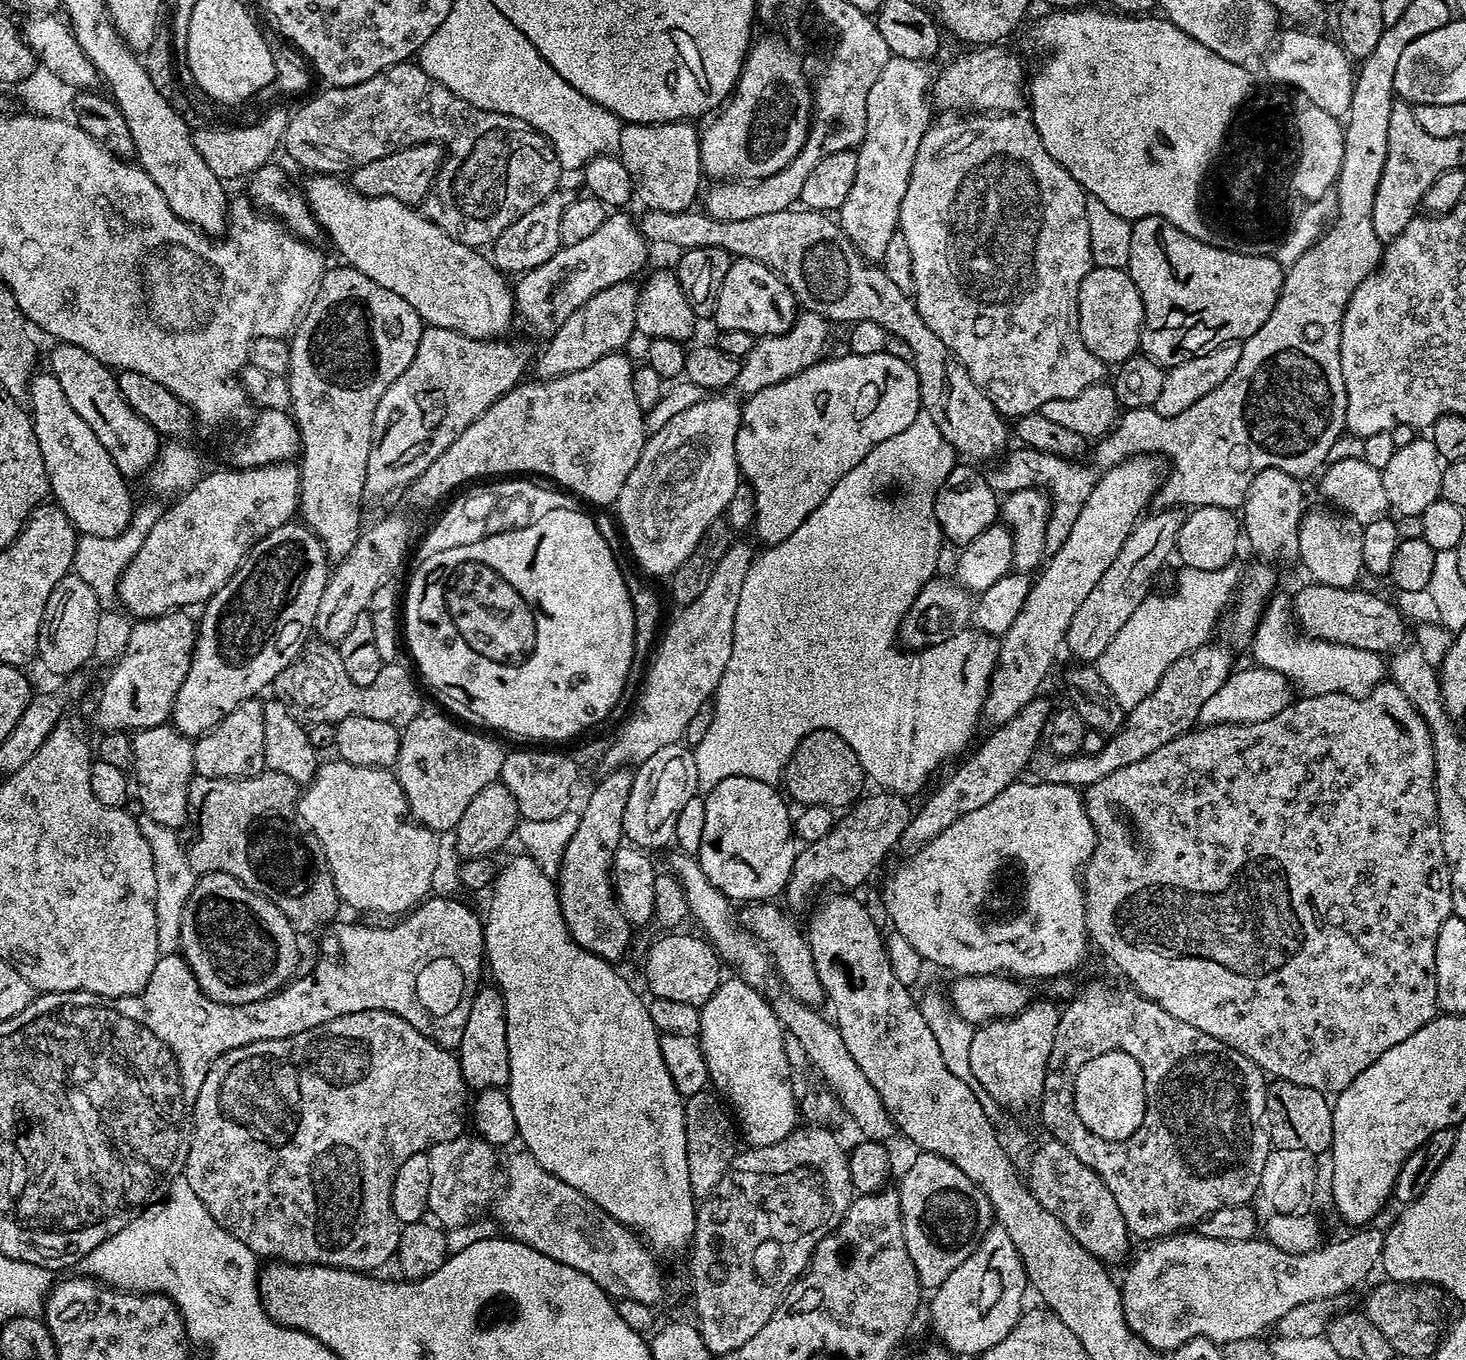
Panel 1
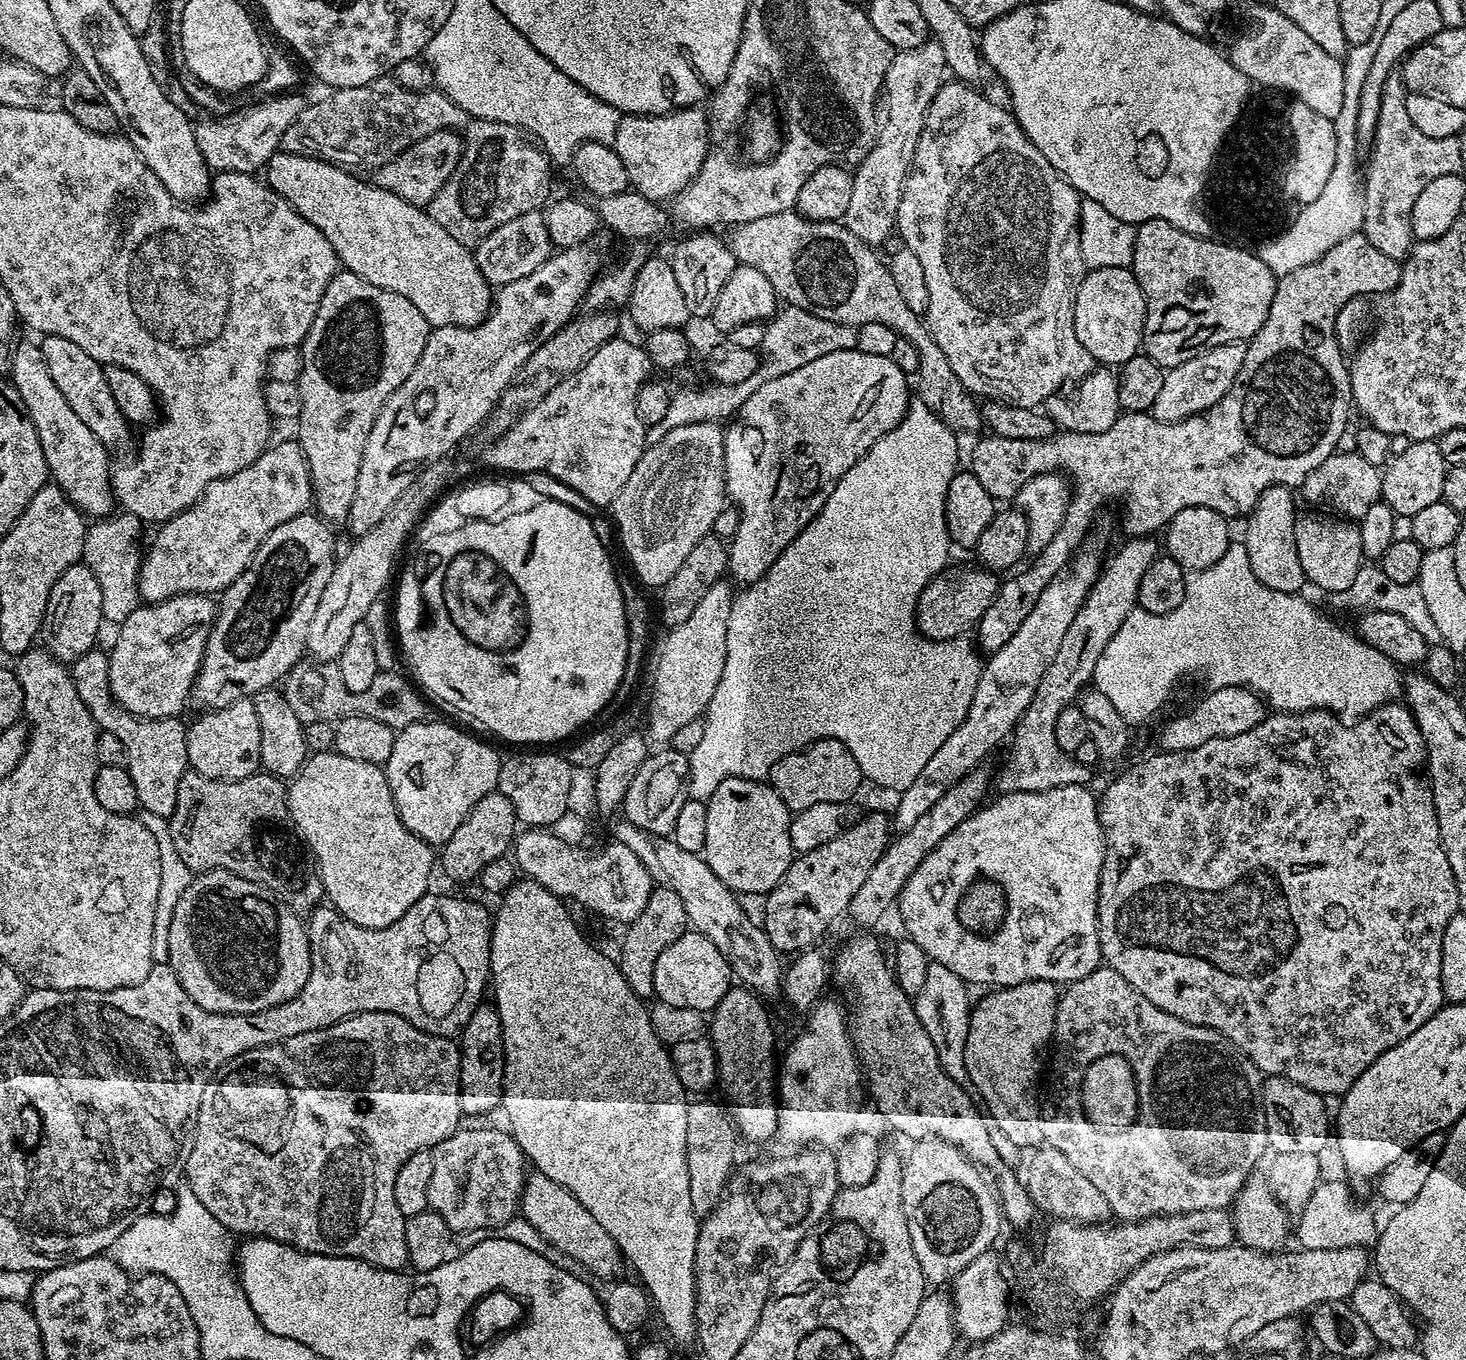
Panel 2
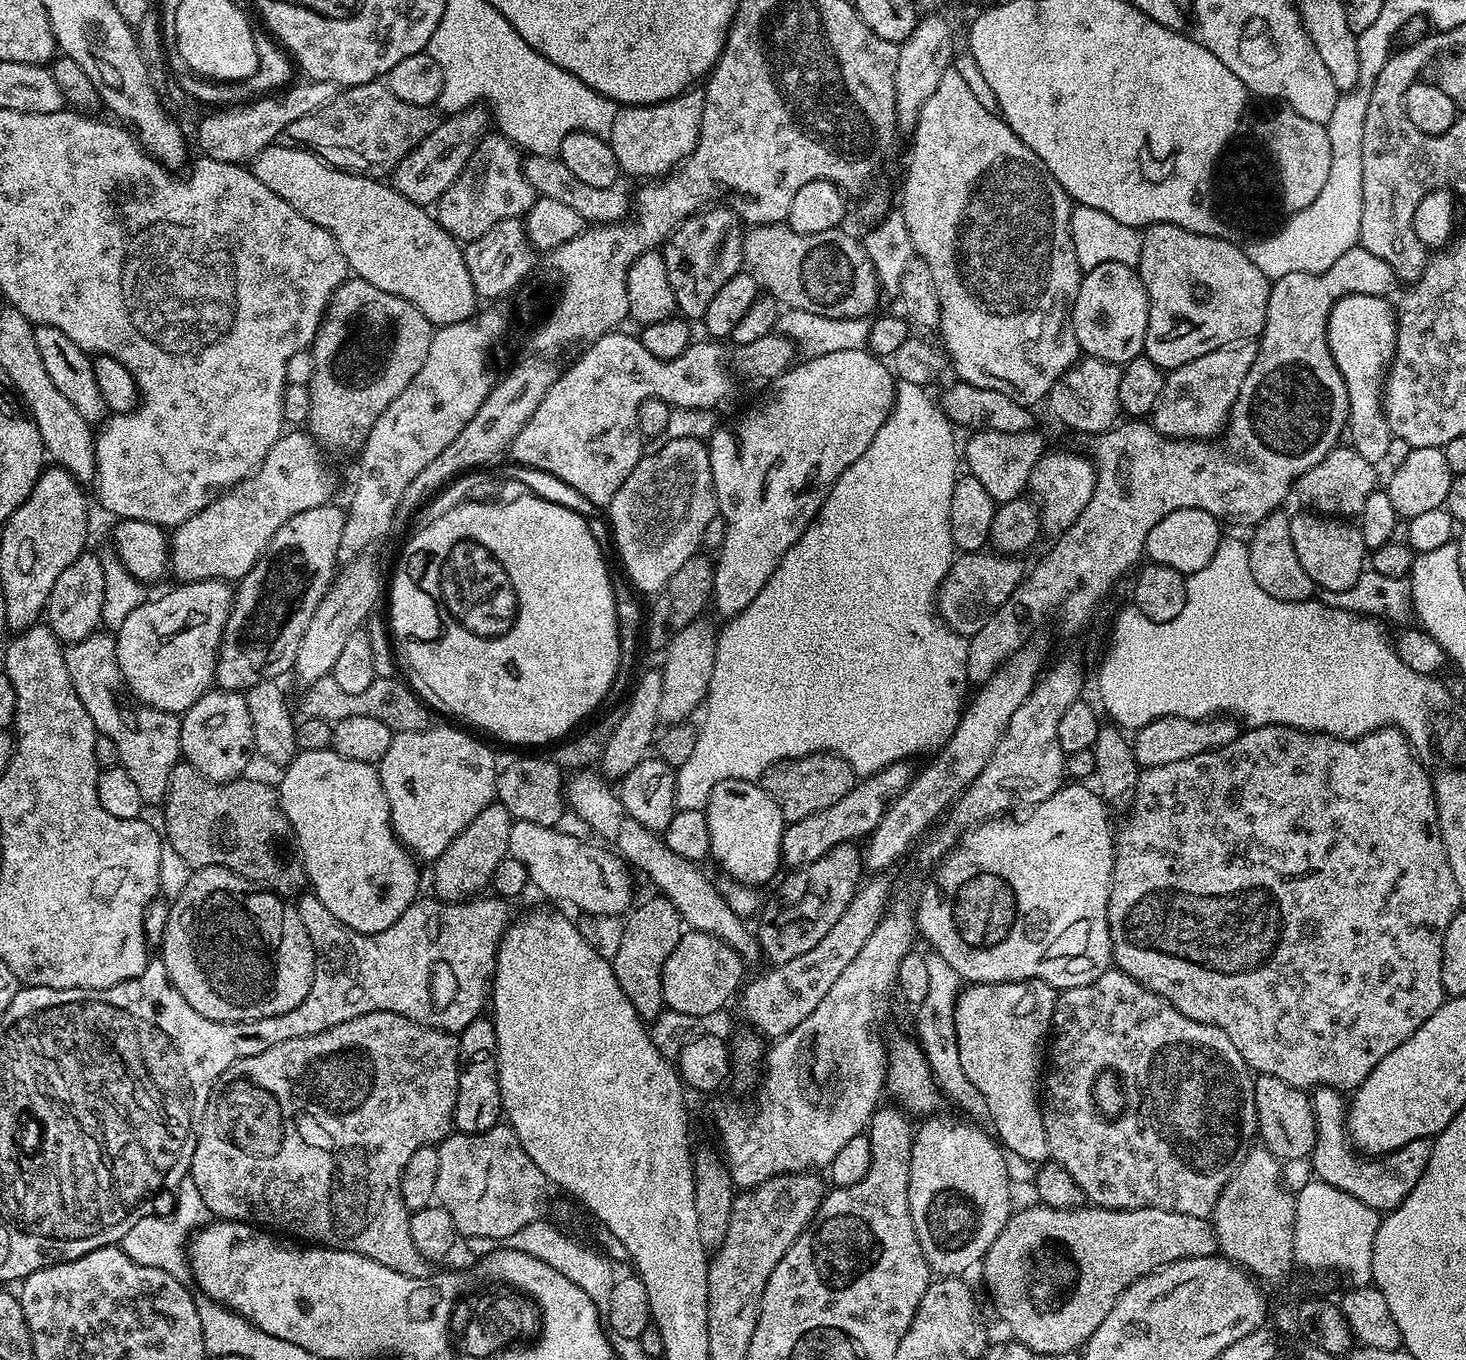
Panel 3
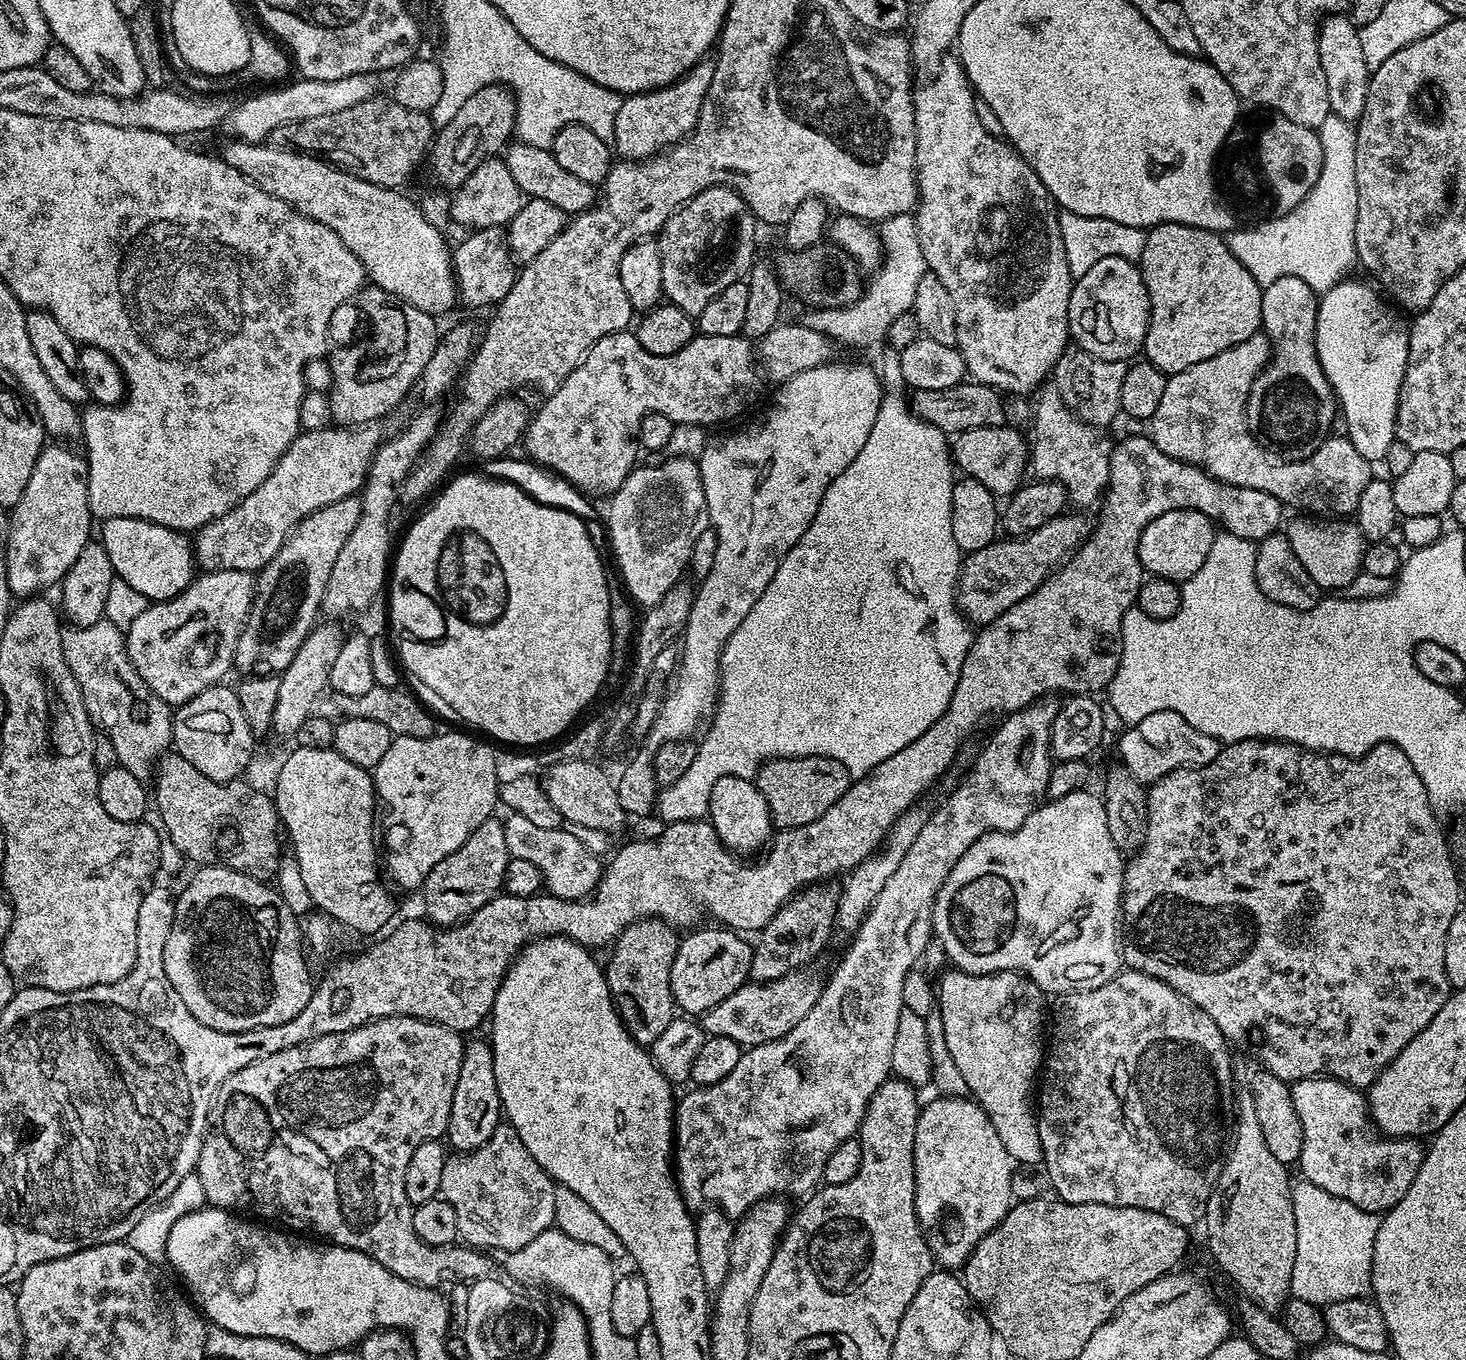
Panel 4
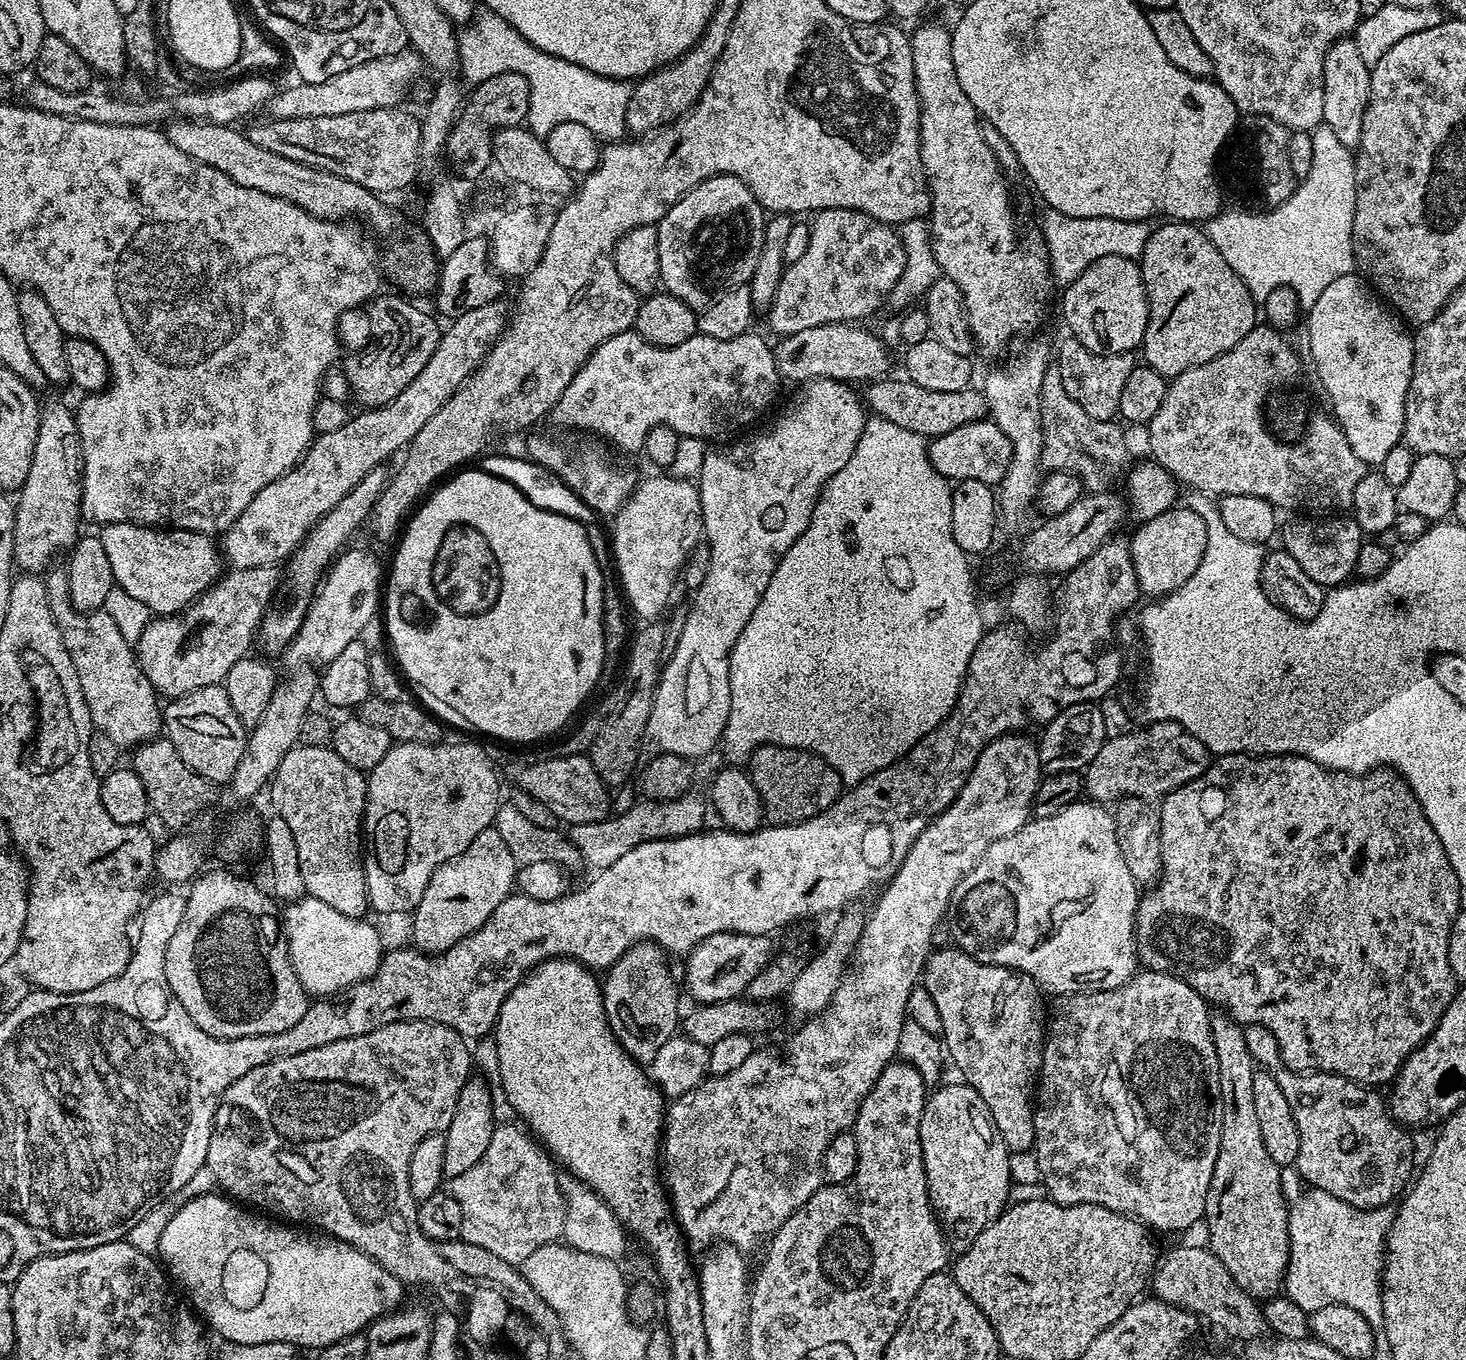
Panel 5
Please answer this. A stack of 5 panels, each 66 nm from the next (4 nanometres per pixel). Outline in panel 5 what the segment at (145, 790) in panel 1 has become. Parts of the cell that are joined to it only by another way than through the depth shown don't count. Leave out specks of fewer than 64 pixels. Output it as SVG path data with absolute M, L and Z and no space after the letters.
M49 567L43 577L46 598L50 602L54 622L58 622L62 642L66 642L66 654L70 654L74 670L78 670L82 698L86 698L93 729L104 732L122 750L135 750L147 740L157 739L162 732L162 704L159 704L161 701L156 687L140 669L133 645L122 638L122 630L118 630L108 612L77 610L70 602L67 571L63 567L55 567Z

